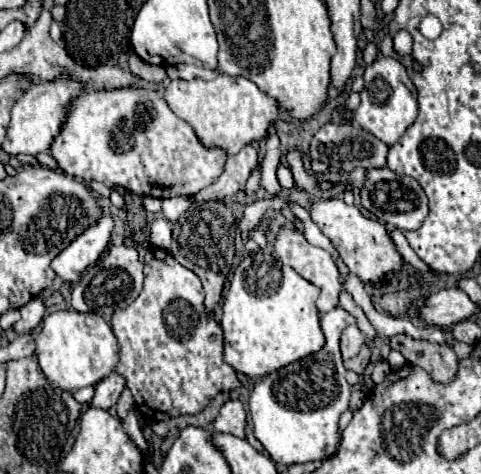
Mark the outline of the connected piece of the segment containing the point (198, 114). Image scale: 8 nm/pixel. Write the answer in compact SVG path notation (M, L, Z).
M218 75L212 81L174 79L166 87L164 99L180 119L194 127L198 139L206 147L222 147L228 151L228 155L236 155L246 143L262 141L280 113L280 103L262 93L256 83L248 81L246 77L230 75Z

